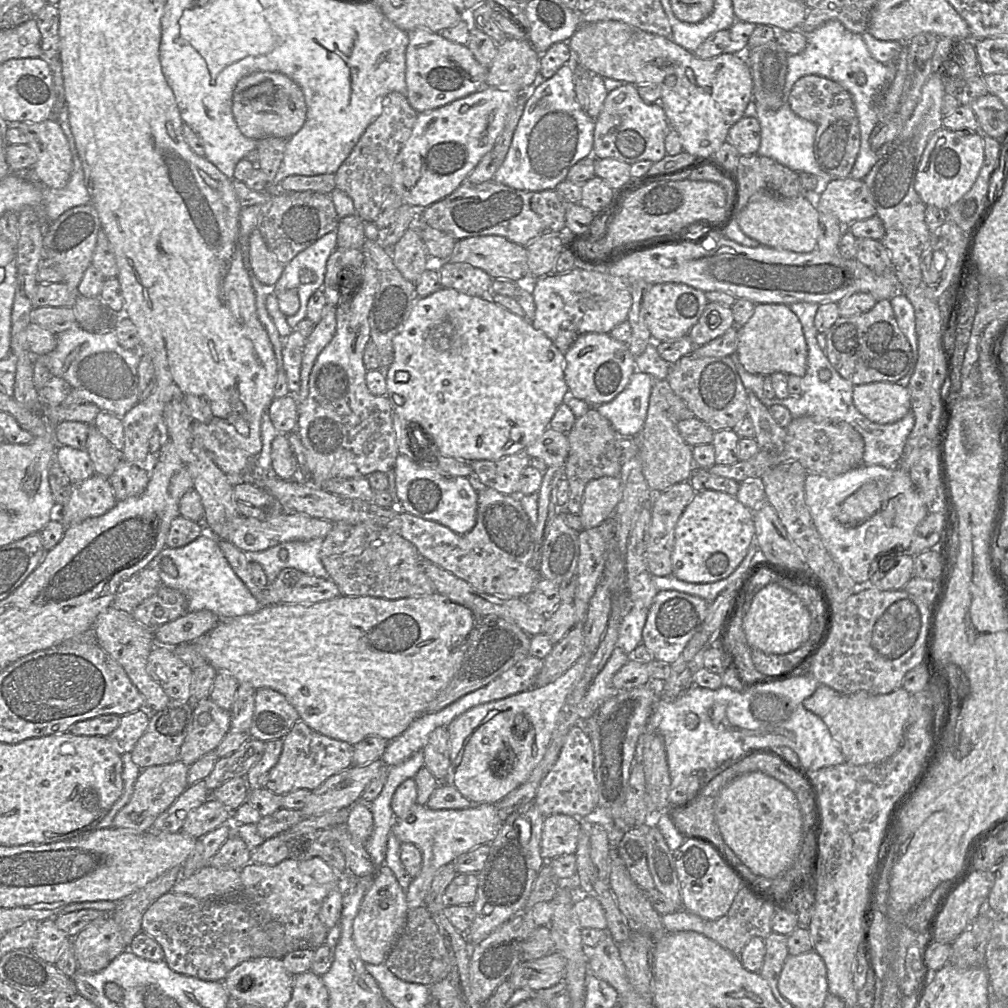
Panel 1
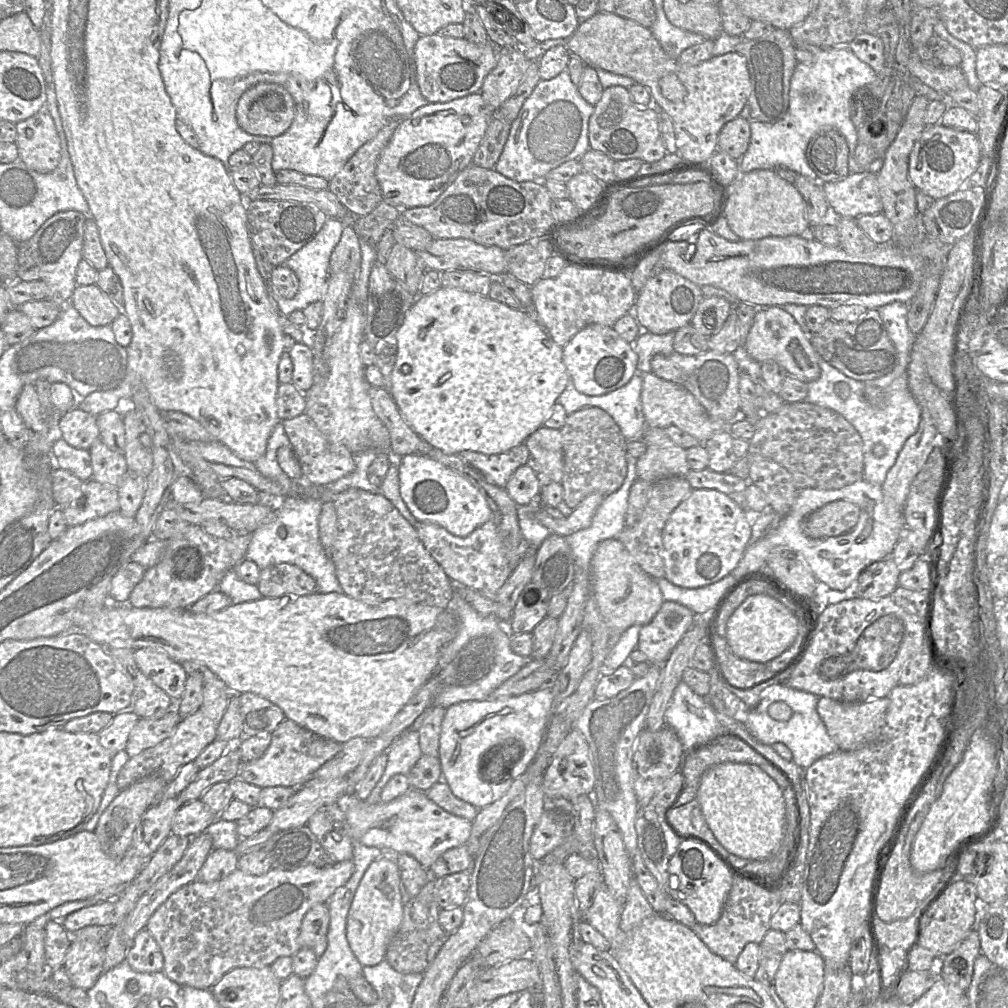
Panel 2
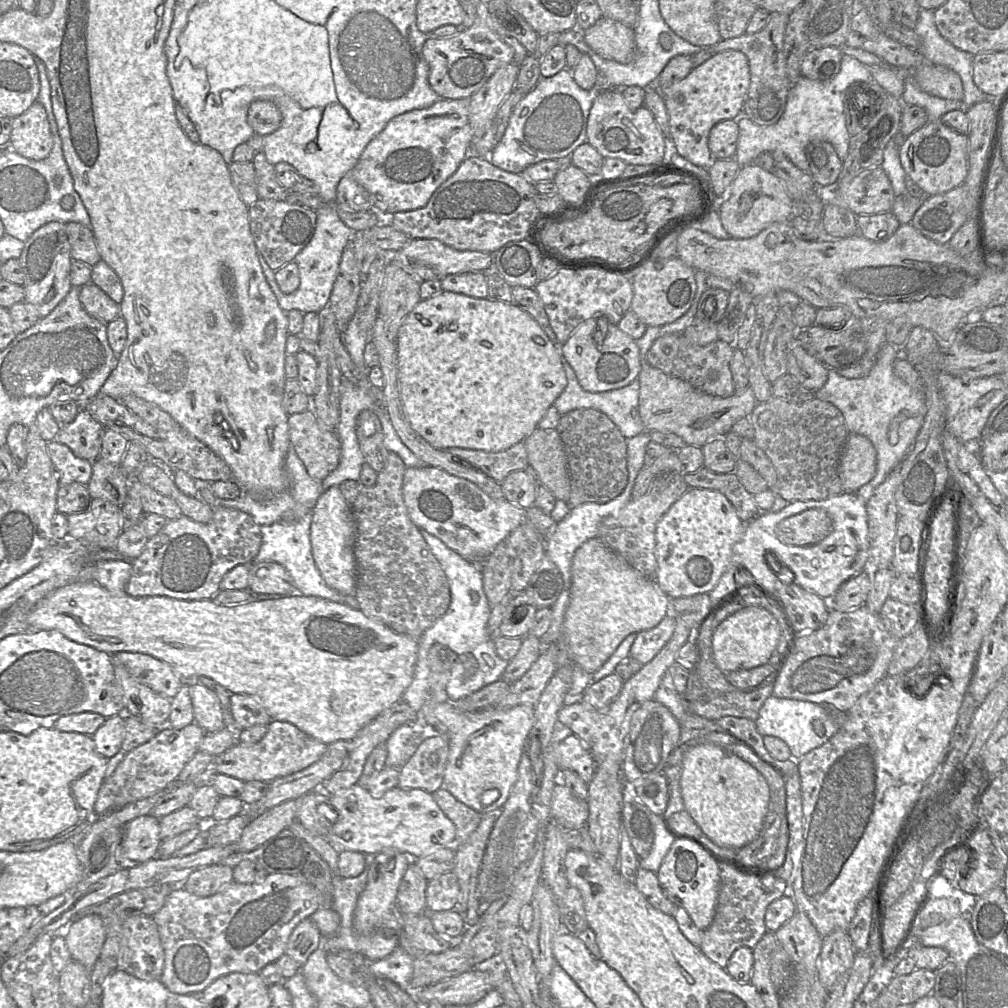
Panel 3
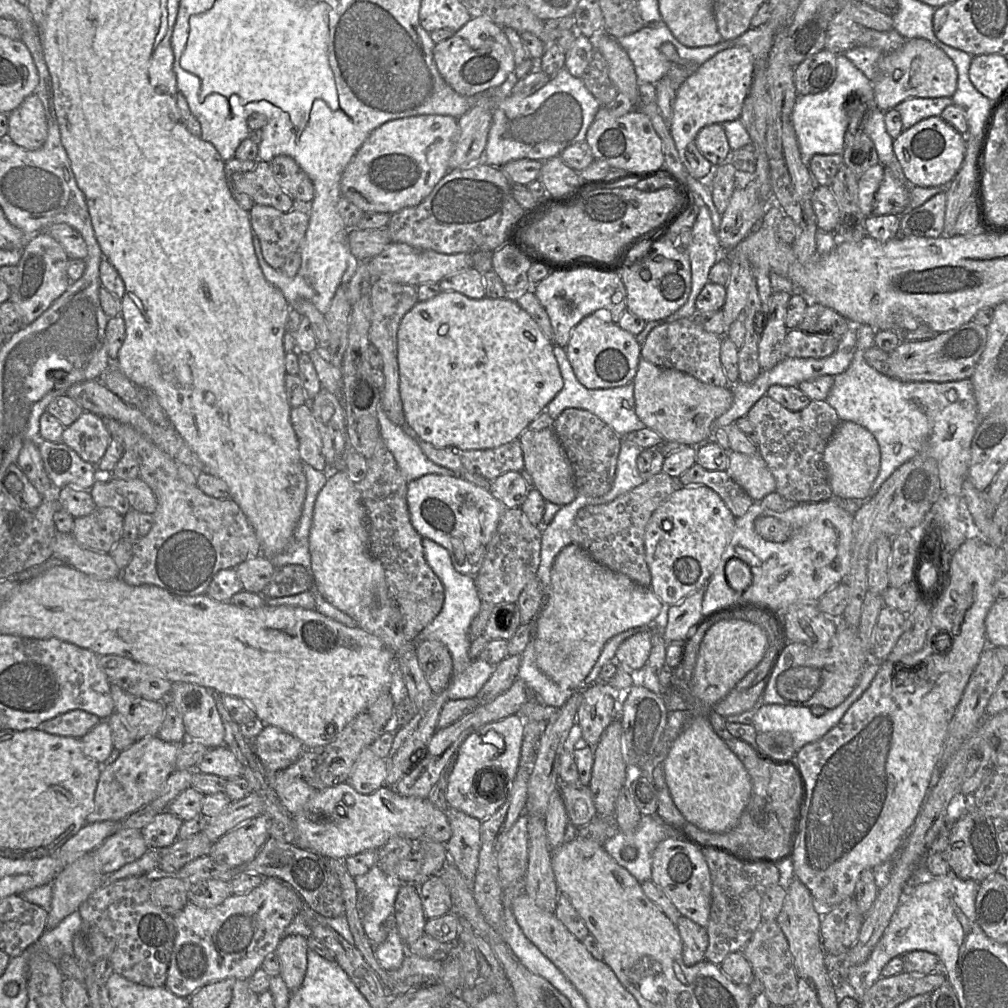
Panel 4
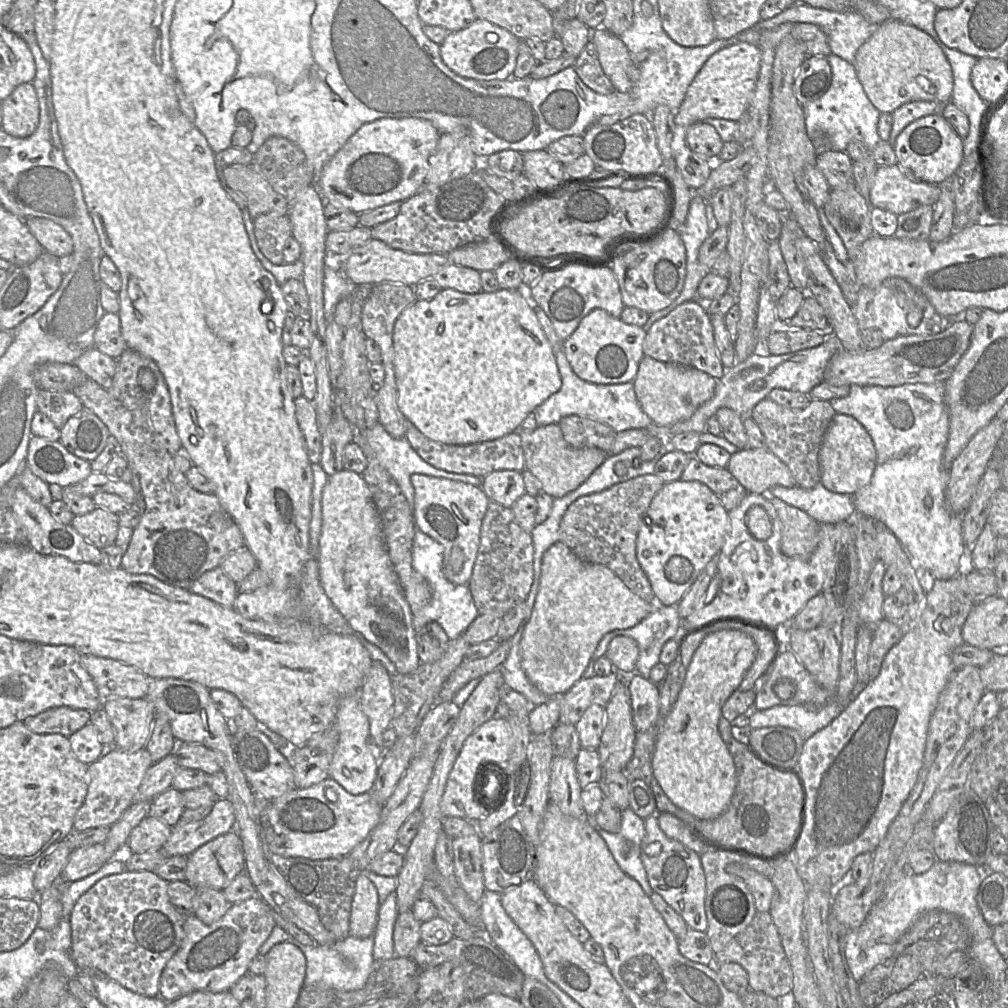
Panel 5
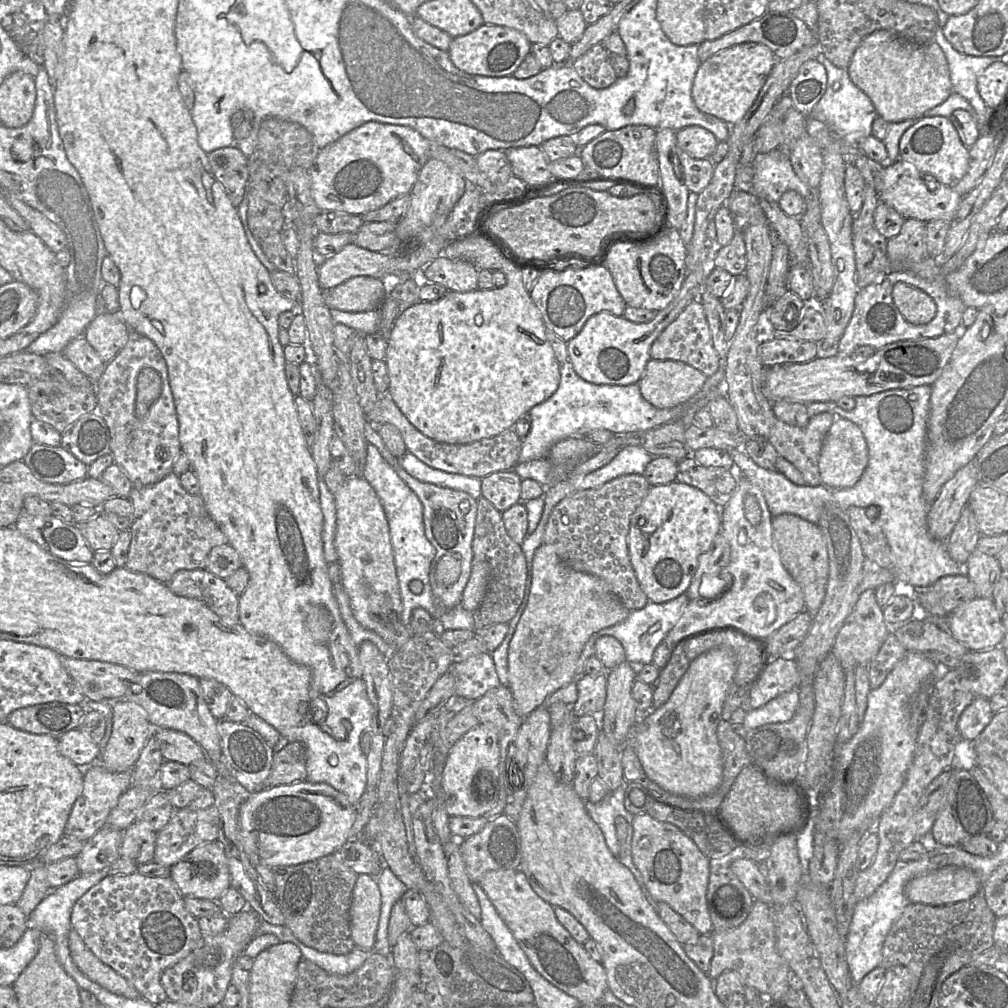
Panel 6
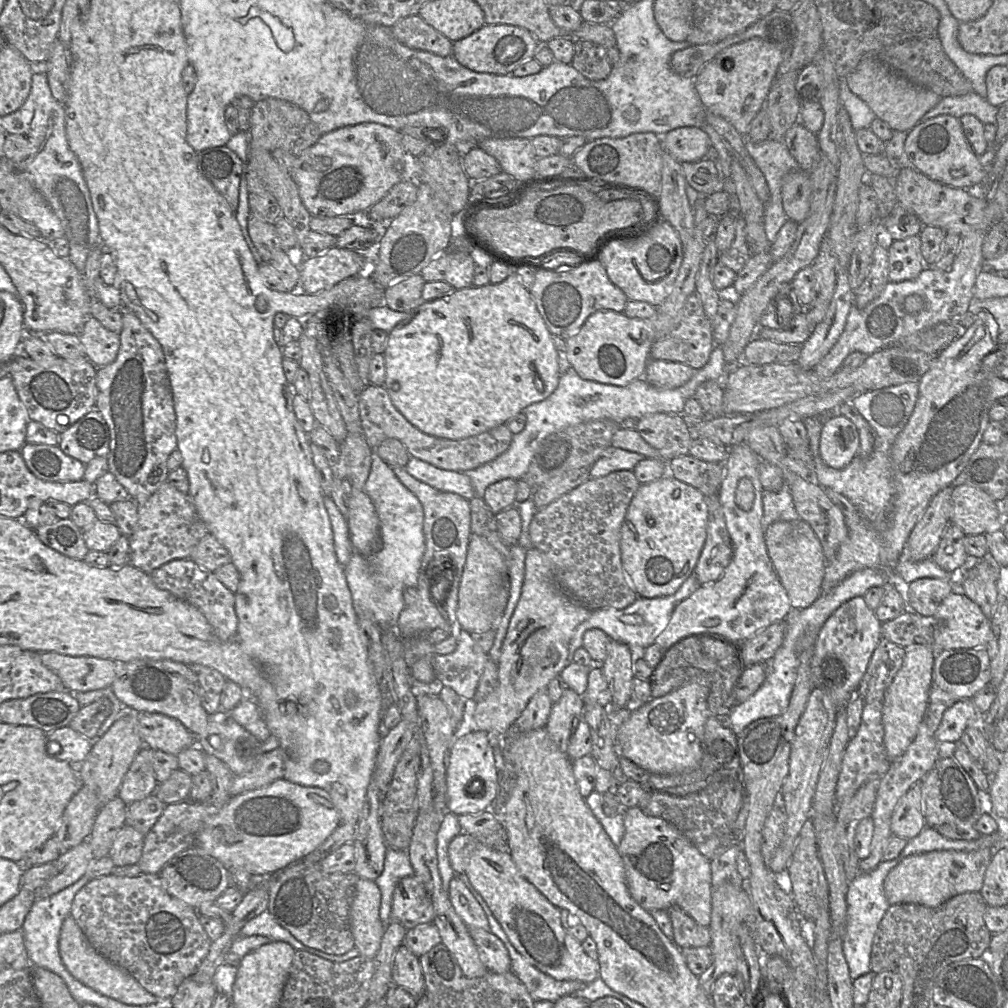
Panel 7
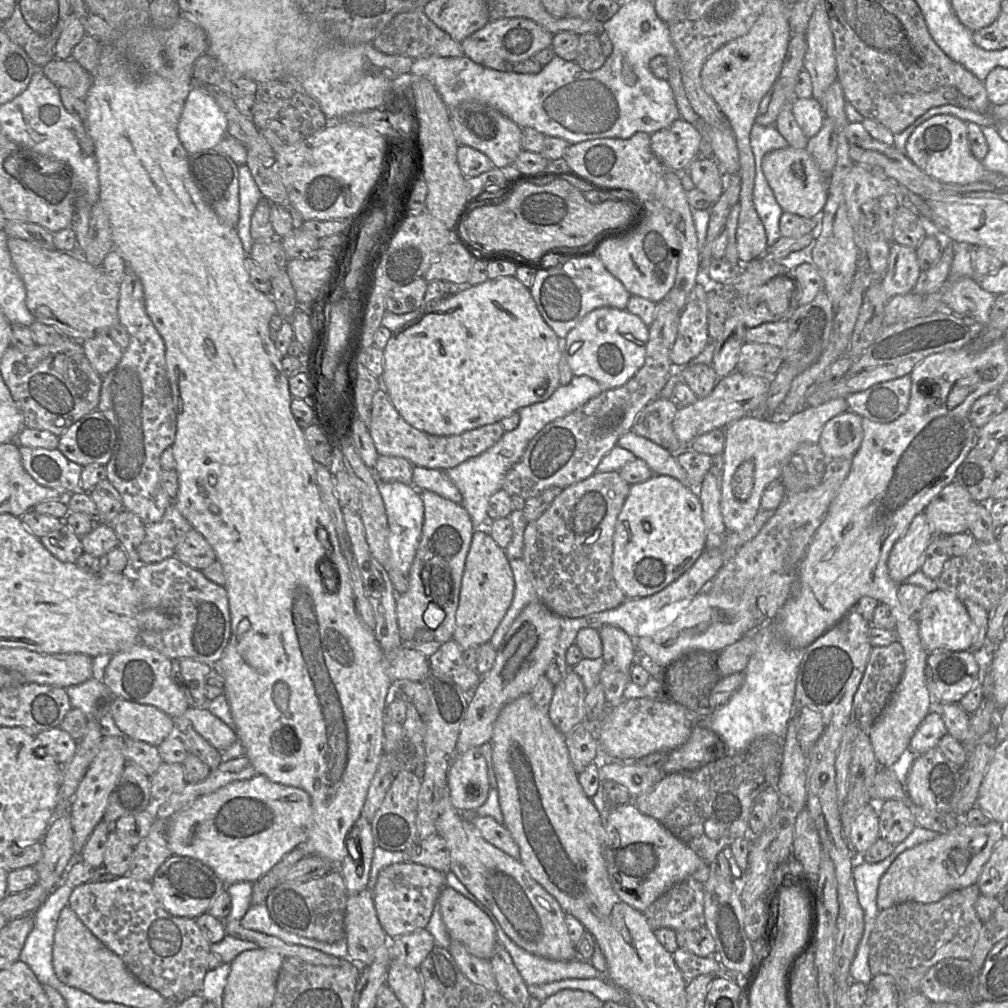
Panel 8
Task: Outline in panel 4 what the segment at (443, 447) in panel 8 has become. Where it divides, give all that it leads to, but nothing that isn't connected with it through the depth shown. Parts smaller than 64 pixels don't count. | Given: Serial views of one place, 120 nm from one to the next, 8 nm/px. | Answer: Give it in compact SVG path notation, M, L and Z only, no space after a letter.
M418 439L422 452L435 464L457 473L470 472L493 481L508 471L524 469L524 458L520 440L493 449L461 450L456 447L437 448Z

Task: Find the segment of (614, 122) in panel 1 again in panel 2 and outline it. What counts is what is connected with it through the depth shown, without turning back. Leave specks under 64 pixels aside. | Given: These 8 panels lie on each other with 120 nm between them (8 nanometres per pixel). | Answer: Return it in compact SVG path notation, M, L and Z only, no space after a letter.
M611 86L603 90L589 119L588 136L590 149L601 152L614 161L639 159L644 163L653 163L667 154L659 130L657 109L652 105L638 107L629 90L622 86Z

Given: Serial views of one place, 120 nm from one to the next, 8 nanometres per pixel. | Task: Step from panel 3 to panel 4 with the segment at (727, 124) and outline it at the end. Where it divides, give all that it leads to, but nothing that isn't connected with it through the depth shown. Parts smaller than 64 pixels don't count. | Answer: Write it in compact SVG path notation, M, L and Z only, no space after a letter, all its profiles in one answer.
M714 123L703 127L695 139L700 153L713 165L719 165L728 160L731 148L722 124Z

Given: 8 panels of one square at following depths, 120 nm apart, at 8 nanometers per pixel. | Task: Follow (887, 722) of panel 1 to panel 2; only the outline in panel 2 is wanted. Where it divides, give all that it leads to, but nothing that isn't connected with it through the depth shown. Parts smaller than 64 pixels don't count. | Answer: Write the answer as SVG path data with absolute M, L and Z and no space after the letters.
M819 697L817 712L838 749L851 751L864 746L880 733L889 704L888 697L865 702L843 702L828 697Z

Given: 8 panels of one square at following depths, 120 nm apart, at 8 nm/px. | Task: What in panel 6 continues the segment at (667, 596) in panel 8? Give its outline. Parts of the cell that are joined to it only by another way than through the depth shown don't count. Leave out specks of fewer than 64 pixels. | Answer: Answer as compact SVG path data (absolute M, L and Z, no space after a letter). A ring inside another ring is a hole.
M732 449L728 452L734 461L733 469L736 469L737 477L738 475L743 476L761 489L773 517L779 514L790 513L813 524L818 524L823 507L826 504L835 502L831 489L823 484L817 486L796 485L778 471L759 467L742 449ZM686 593L664 603L649 601L643 608L631 611L629 616L622 622L599 630L598 638L613 636L619 640L625 650L626 661L631 665L651 664L655 648L661 642L664 642L667 633L676 624L689 601Z

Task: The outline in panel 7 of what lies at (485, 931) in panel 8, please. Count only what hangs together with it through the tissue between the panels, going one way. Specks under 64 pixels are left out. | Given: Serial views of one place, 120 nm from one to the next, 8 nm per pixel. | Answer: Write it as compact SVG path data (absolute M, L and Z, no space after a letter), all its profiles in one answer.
M457 874L451 879L447 891L455 912L468 928L489 931L489 922L484 910Z

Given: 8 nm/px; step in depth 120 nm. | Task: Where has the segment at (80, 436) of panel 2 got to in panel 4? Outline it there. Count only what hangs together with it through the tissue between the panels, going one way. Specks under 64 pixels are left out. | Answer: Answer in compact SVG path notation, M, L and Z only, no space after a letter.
M84 411L70 426L64 428L61 441L86 462L97 465L112 440L102 418Z

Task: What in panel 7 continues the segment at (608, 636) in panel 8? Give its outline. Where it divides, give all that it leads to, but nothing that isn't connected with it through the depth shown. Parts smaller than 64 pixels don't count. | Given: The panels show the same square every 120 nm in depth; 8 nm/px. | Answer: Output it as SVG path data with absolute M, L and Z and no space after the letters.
M611 639L601 668L611 692L613 708L629 708L632 711L637 705L644 704L633 701L633 660L627 644Z

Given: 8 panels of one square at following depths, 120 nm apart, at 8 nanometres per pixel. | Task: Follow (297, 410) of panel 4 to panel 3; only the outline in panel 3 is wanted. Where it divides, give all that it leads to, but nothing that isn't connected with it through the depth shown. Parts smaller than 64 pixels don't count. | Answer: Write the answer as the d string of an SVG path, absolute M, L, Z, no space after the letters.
M312 409L288 415L289 440L309 476L322 482L334 471L341 457L335 431L324 428Z

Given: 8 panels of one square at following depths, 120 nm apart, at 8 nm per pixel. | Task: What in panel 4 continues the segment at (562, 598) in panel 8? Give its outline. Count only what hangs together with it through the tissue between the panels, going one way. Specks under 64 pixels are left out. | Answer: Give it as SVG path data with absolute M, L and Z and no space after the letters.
M659 472L635 488L617 496L614 500L598 505L588 505L578 510L571 529L572 543L578 544L591 557L609 569L625 574L643 587L651 586L651 574L645 558L645 529L653 512L675 490L681 487L678 477Z

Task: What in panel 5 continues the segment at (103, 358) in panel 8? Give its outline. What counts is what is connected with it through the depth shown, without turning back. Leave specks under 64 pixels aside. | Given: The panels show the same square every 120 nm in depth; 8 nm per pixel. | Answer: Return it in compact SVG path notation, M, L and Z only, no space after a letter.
M106 312L101 318L94 334L94 348L115 360L127 349L117 313Z

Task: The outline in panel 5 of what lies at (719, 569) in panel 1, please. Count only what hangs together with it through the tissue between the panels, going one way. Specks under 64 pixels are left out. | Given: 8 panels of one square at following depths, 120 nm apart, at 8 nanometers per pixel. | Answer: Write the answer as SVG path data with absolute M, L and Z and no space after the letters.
M681 479L665 482L654 495L641 519L636 541L636 555L647 575L656 600L664 605L678 604L707 563L718 556L728 533L729 517L719 498L699 481Z

